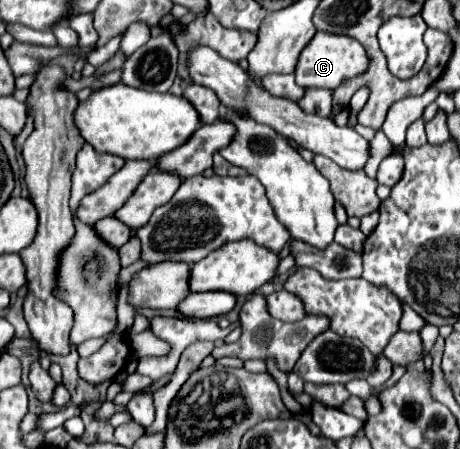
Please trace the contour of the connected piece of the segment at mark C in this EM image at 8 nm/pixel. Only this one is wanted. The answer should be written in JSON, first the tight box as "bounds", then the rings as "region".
{"bounds":[294,32,370,90],"region":[[[316,32],[314,40],[302,50],[294,76],[296,76],[296,84],[300,84],[302,88],[336,90],[344,80],[364,74],[368,66],[370,66],[370,56],[368,52],[364,52],[364,46],[358,40],[352,40],[350,36],[340,36],[340,34]]]}

